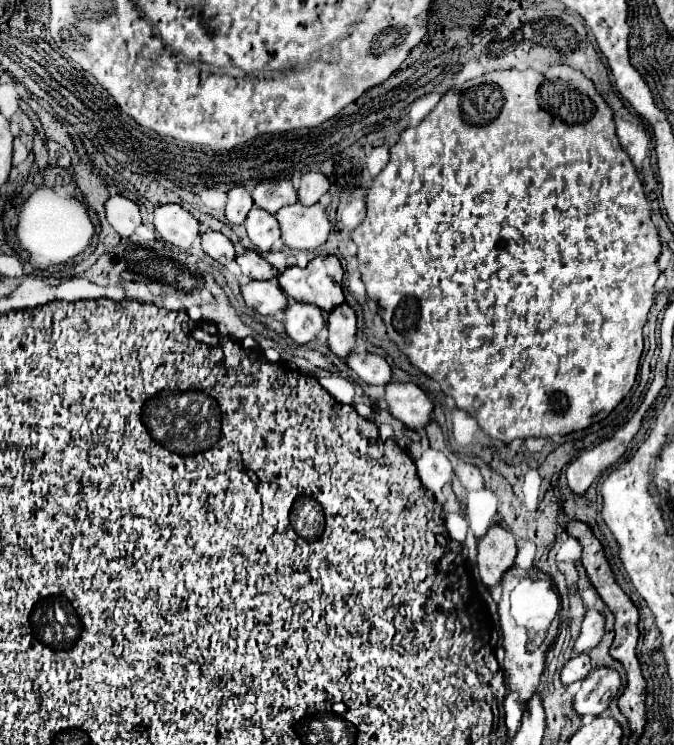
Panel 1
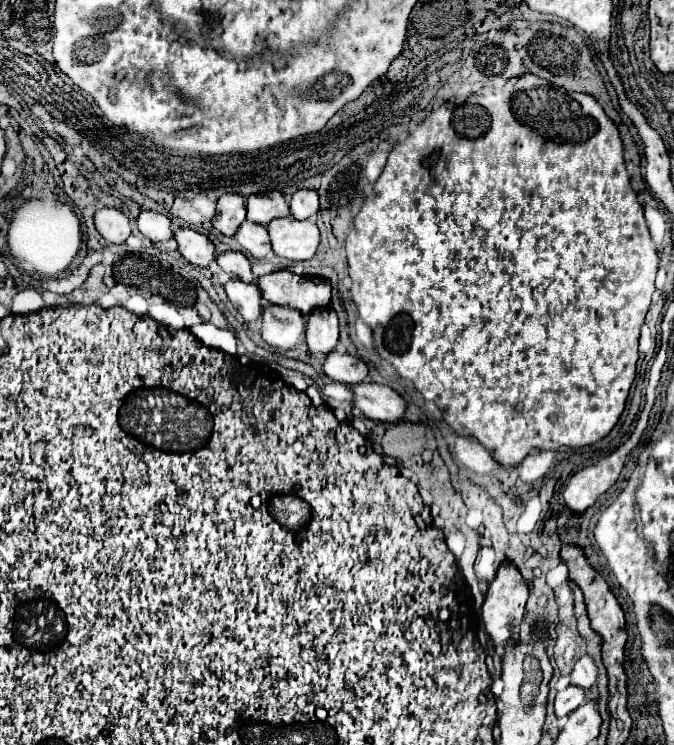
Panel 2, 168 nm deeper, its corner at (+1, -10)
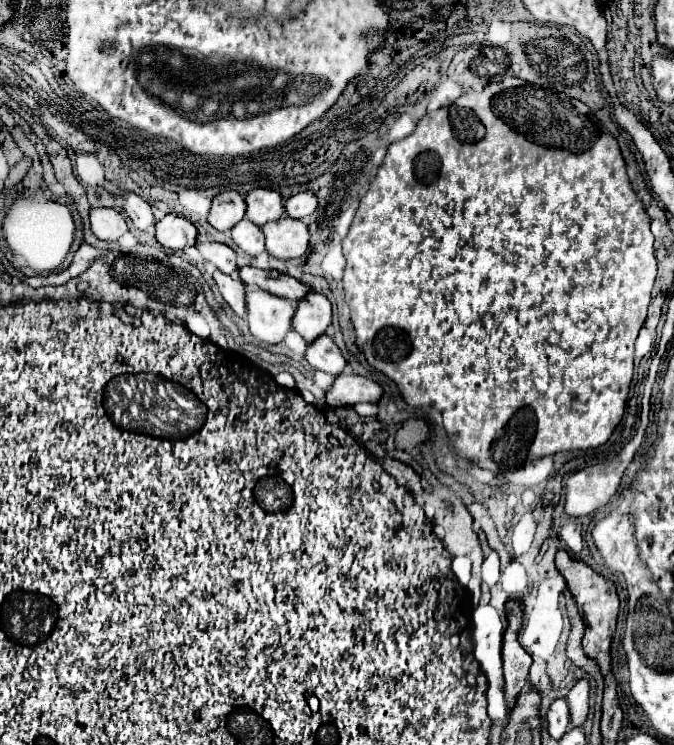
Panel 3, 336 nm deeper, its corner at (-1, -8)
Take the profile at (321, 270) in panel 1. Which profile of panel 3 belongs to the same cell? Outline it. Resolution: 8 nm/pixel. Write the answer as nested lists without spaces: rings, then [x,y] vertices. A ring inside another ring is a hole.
[[[240,267],[238,273],[240,273],[240,279],[244,285],[256,285],[278,297],[288,297],[288,299],[298,301],[310,291],[306,285],[296,281],[294,277],[284,275],[280,271],[272,271],[272,269],[262,271],[256,267]]]

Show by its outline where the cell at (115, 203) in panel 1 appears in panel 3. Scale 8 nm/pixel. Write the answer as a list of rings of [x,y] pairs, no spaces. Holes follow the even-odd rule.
[[[90,209],[90,223],[92,233],[102,241],[116,241],[128,231],[124,215],[116,209]]]

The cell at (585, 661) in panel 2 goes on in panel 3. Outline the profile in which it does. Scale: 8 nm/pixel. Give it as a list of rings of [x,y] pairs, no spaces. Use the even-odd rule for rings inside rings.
[[[588,679],[578,681],[566,695],[568,707],[570,707],[570,727],[582,727],[588,715],[588,695],[590,695],[590,683]]]

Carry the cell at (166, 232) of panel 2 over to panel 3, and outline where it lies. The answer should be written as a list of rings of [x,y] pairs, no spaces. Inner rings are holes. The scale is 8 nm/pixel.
[[[124,193],[122,195],[122,207],[124,207],[126,215],[132,219],[136,229],[146,231],[146,229],[150,229],[154,225],[154,215],[152,215],[150,205],[144,199],[140,199],[138,195]]]

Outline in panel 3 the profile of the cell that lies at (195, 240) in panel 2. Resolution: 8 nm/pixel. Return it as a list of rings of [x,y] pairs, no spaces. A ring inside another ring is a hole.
[[[166,215],[156,221],[156,241],[166,249],[184,249],[196,243],[196,227],[178,215]]]

